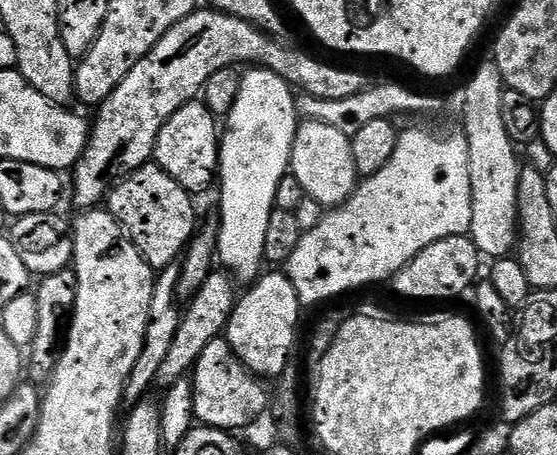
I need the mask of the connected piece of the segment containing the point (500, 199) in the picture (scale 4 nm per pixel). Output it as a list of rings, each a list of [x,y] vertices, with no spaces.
[[[487,62],[483,64],[471,76],[471,81],[467,84],[467,89],[463,92],[463,128],[461,128],[462,135],[467,138],[467,145],[469,146],[469,178],[471,179],[471,189],[473,190],[473,222],[471,223],[470,238],[478,246],[480,253],[484,257],[491,256],[490,258],[503,258],[508,255],[509,250],[512,251],[516,247],[517,229],[518,229],[518,178],[521,169],[521,161],[517,151],[517,145],[511,140],[508,130],[505,128],[505,121],[502,117],[502,98],[505,91],[505,85],[501,78],[501,70],[494,64],[494,62]]]

